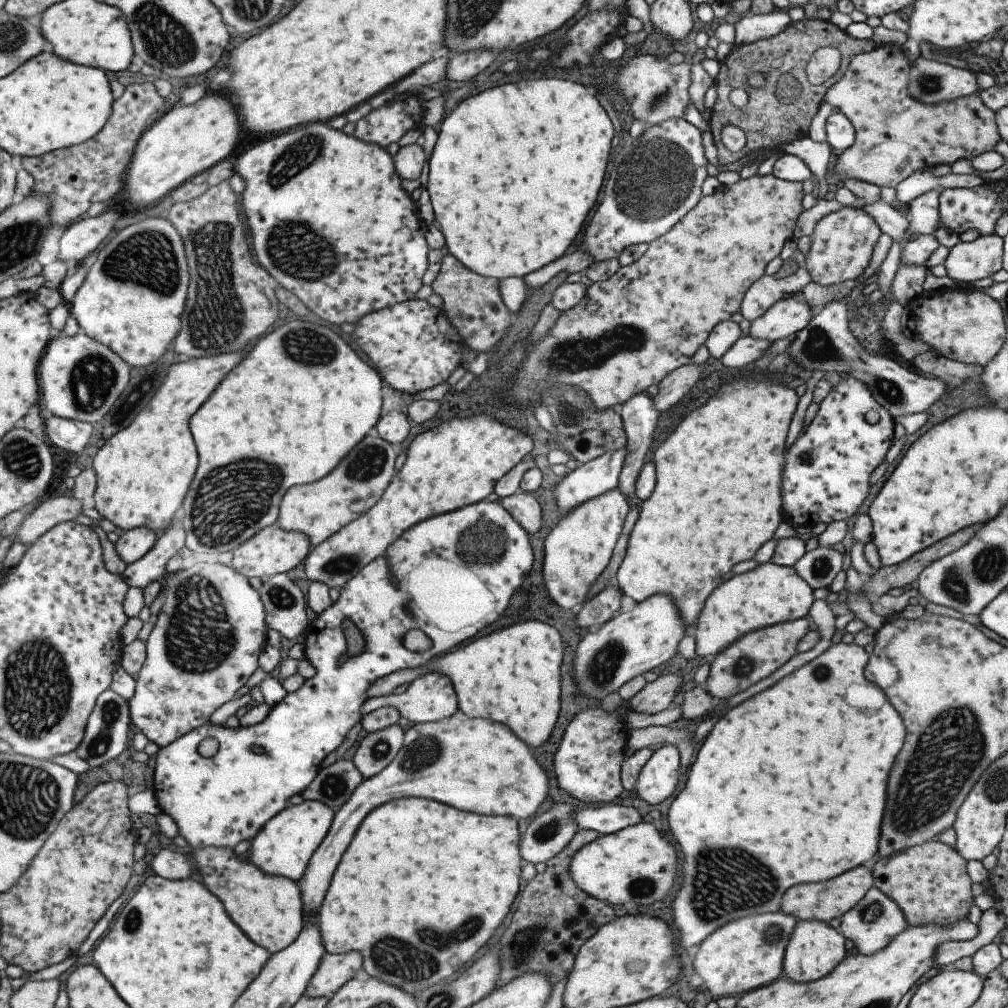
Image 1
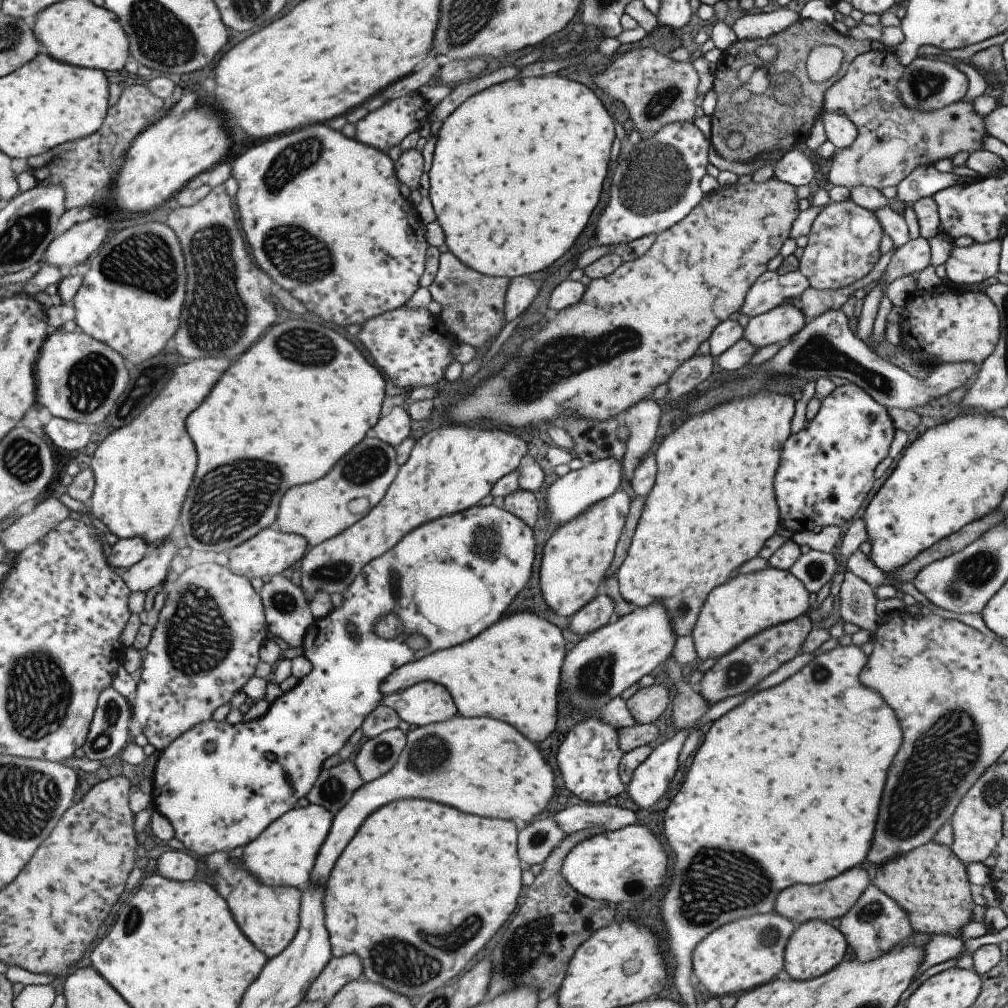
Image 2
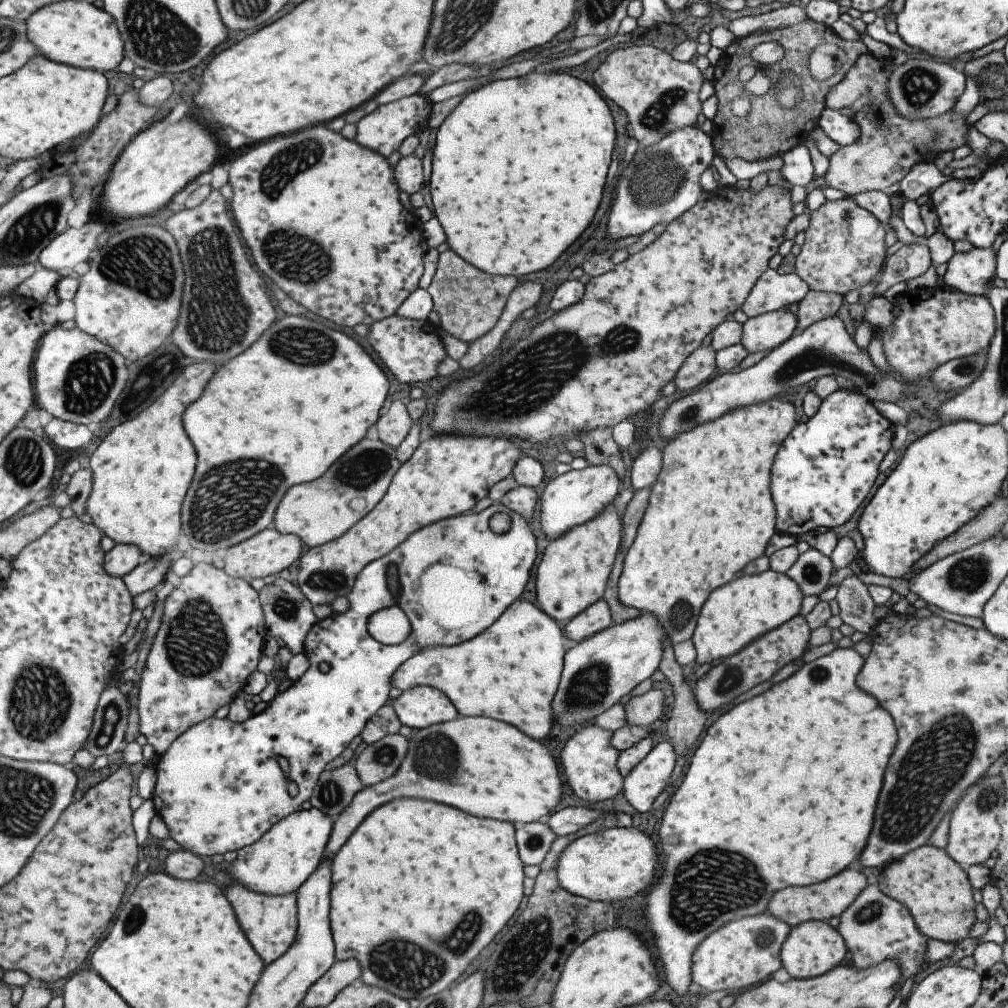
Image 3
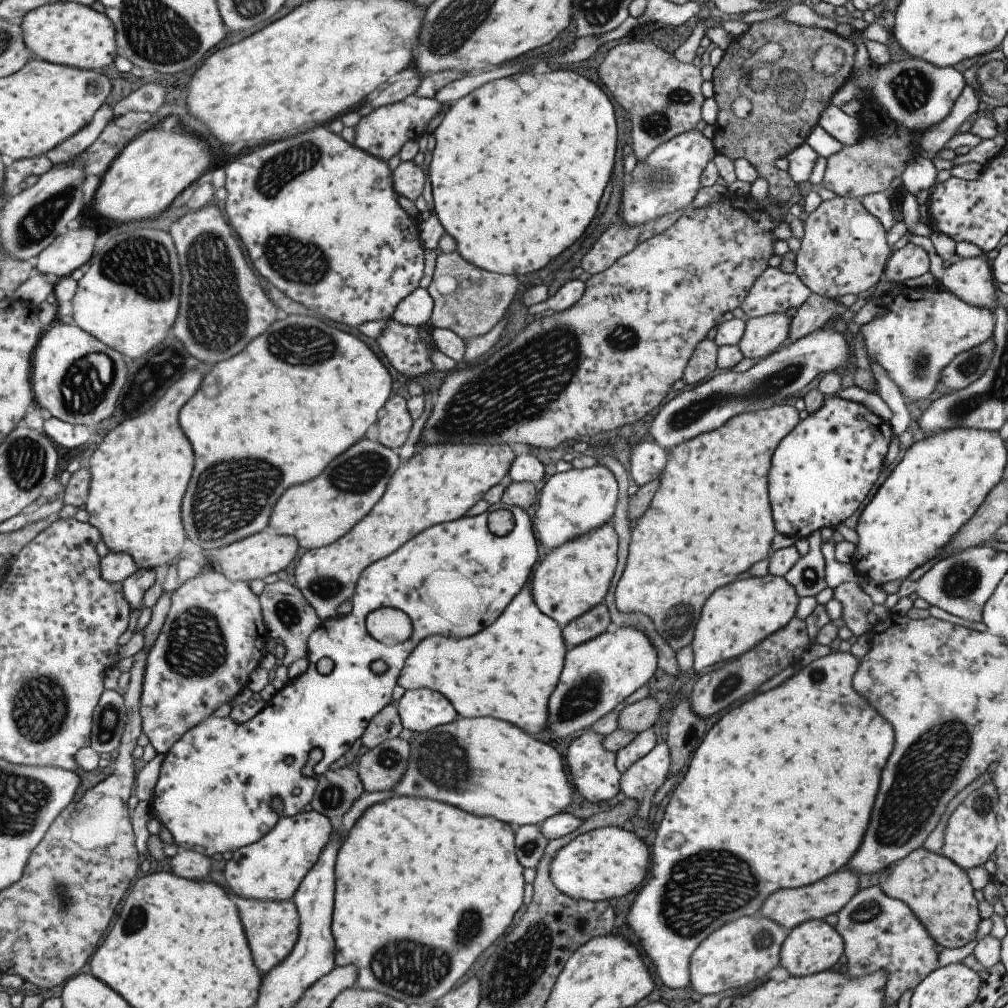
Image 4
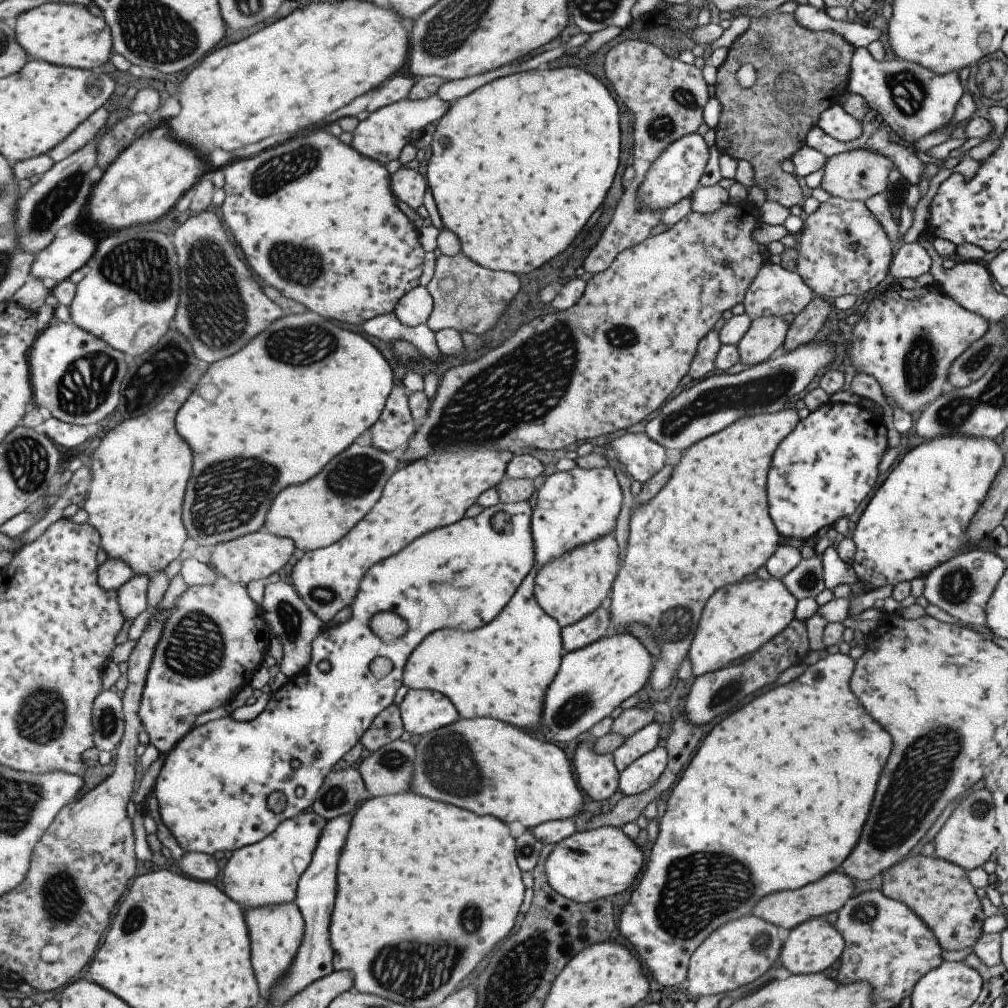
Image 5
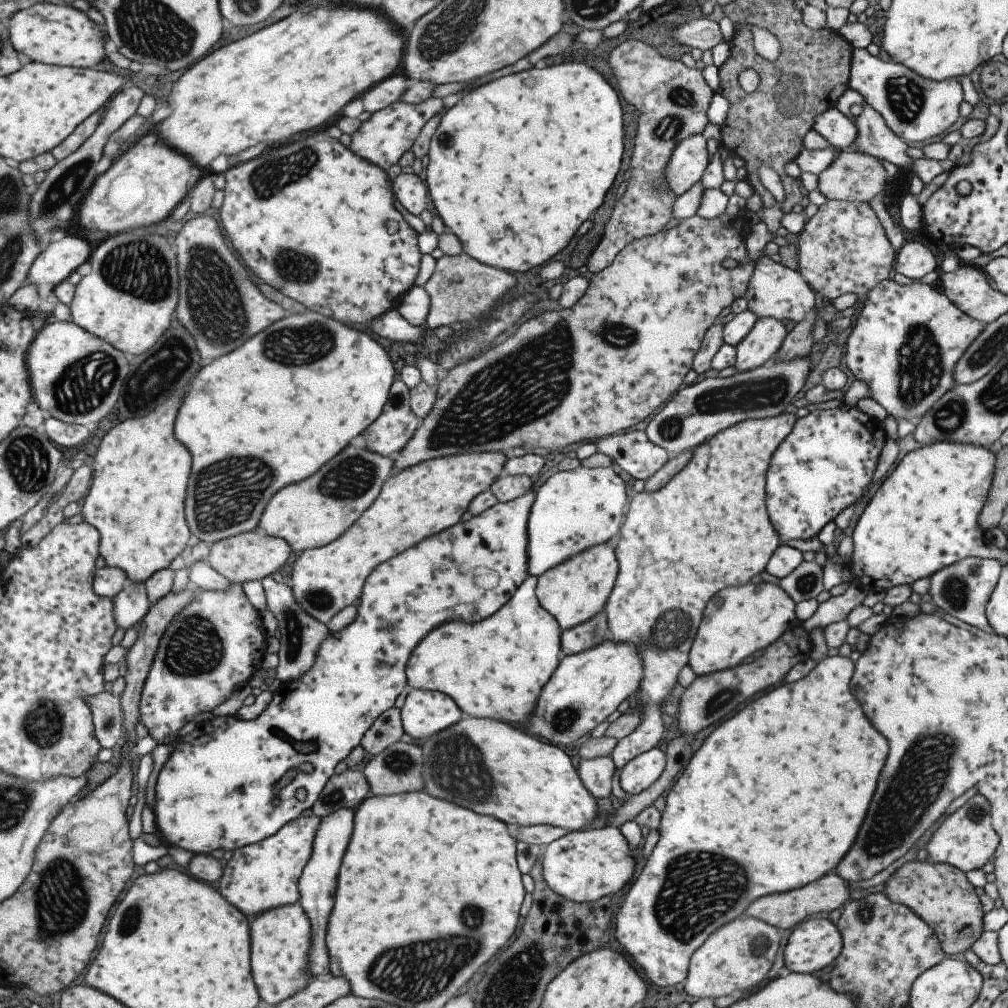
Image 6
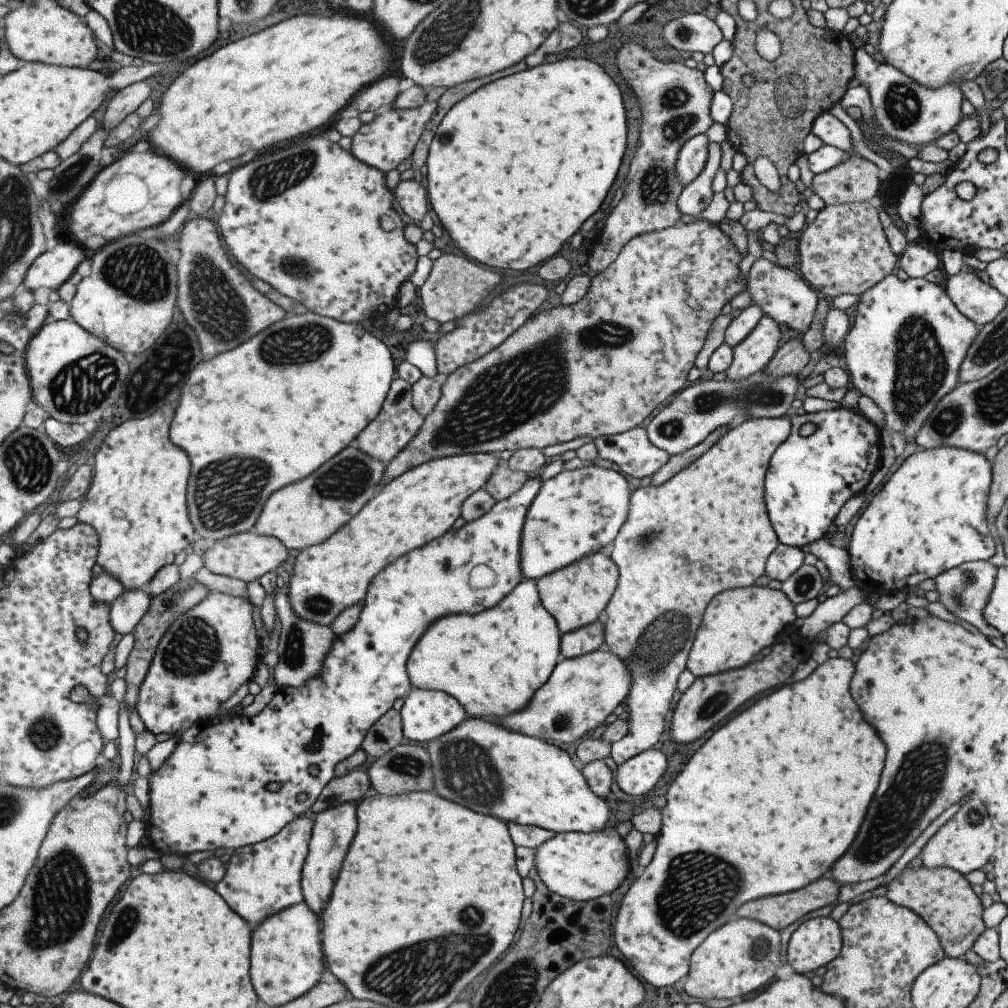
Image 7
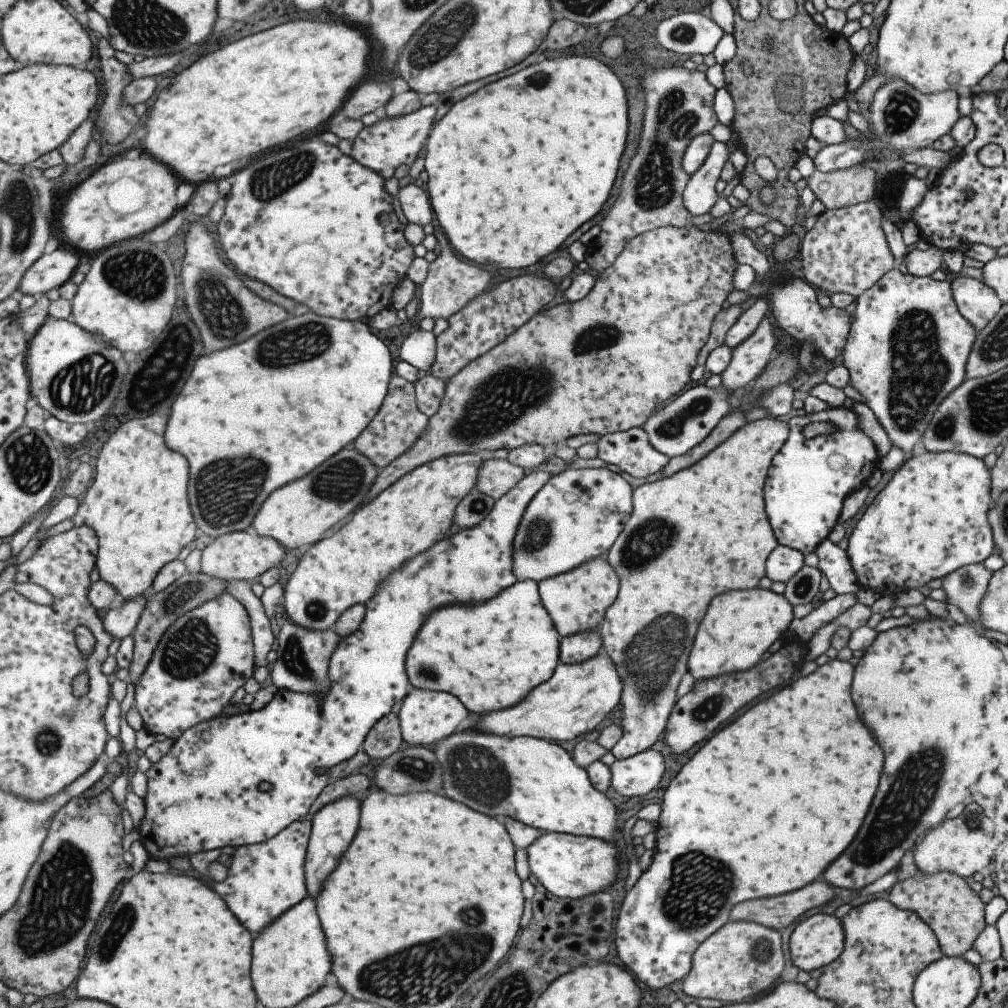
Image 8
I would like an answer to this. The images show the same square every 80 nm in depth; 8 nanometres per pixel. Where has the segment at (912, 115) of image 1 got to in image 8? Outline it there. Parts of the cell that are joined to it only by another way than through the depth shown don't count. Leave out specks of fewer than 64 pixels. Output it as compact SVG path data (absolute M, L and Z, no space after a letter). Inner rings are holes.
M864 163L828 173L814 170L805 180L825 210L871 201L875 194L875 172Z

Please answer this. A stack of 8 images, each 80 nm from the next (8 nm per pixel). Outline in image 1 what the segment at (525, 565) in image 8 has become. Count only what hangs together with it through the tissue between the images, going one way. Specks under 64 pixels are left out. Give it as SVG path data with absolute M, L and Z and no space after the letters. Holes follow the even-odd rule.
M625 448L605 452L590 462L579 464L575 470L564 475L553 490L559 515L565 516L583 502L617 488L623 456Z

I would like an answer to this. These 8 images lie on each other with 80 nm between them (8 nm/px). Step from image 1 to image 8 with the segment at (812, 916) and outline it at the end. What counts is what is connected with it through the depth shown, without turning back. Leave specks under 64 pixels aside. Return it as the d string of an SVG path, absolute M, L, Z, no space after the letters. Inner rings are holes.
M815 880L798 888L797 890L780 894L774 897L763 897L759 900L749 900L749 902L741 902L737 906L731 908L729 921L749 921L762 924L763 926L775 929L780 932L789 924L793 924L797 920L797 916L805 914L807 910L815 910L825 903L829 903L836 894L835 888L829 883L821 880Z

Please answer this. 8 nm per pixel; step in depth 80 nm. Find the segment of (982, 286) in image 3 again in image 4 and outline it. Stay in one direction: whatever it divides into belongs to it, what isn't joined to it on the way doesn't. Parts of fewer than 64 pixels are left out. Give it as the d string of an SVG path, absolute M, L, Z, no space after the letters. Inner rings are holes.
M911 235L909 238L910 244L921 247L925 250L928 256L929 267L928 271L934 279L941 283L941 286L951 294L955 294L961 302L969 304L969 306L977 306L977 308L987 308L989 312L995 312L997 308L997 296L993 288L993 278L991 275L991 268L989 261L984 256L975 256L975 258L961 258L957 262L953 262L947 268L943 268L942 260L935 254L933 246L929 238Z

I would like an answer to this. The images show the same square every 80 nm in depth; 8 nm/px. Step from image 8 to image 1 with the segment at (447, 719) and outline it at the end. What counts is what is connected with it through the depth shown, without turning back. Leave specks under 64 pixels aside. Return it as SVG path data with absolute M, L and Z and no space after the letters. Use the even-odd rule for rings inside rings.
M423 674L421 678L415 678L405 688L392 694L381 697L369 697L361 704L359 712L365 715L367 712L380 707L395 708L401 718L405 718L405 720L409 720L413 724L443 720L443 718L448 718L458 711L455 692L451 688L451 682L449 682L449 678L443 678L441 674Z

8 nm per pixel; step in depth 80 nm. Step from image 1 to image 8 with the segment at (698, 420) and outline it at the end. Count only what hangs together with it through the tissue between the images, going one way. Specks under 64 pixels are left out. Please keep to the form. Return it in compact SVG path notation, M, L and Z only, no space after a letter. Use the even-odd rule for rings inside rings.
M764 417L755 421L750 421L740 426L732 432L719 446L710 450L700 461L694 462L691 466L677 471L668 477L659 480L643 483L632 490L632 509L623 530L615 538L611 548L608 548L606 561L611 565L618 578L618 591L615 600L605 609L604 617L597 626L602 642L601 651L614 662L616 672L622 680L622 705L620 727L622 735L617 742L608 750L614 756L615 761L626 759L634 754L649 749L649 747L659 738L659 734L666 727L666 720L673 708L678 696L676 688L681 676L686 671L686 660L692 645L692 633L705 614L707 604L711 602L713 596L727 592L727 590L752 589L758 586L761 577L764 576L764 562L767 555L777 546L774 532L769 526L767 516L765 516L763 485L766 479L766 472L769 468L773 455L781 448L784 440L788 437L788 424L773 417Z

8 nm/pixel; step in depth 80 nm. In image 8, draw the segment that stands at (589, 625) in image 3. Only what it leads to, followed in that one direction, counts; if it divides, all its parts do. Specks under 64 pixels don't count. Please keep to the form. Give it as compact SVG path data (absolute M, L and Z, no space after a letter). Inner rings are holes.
M589 629L580 633L560 637L558 644L561 663L580 663L601 651L602 642L598 629Z

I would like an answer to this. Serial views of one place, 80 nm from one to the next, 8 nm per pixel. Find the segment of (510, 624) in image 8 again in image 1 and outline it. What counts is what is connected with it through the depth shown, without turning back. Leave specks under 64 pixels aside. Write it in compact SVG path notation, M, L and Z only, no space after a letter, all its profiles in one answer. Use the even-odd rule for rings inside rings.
M522 620L481 636L454 652L435 656L421 666L377 678L365 690L365 696L386 696L423 674L441 674L449 678L458 711L467 718L487 718L503 724L529 749L539 748L549 738L560 708L562 651L561 636L555 628L537 620Z

